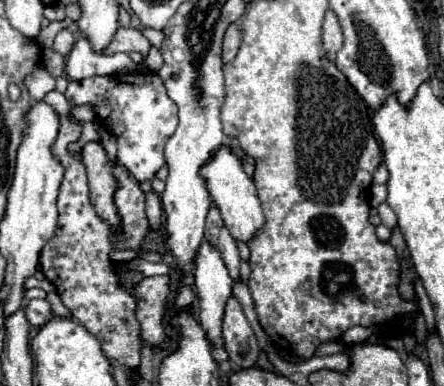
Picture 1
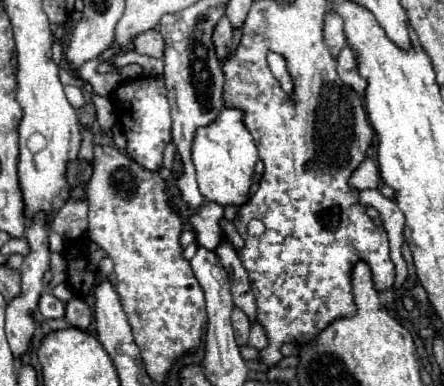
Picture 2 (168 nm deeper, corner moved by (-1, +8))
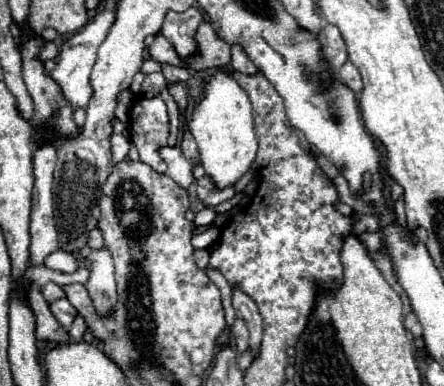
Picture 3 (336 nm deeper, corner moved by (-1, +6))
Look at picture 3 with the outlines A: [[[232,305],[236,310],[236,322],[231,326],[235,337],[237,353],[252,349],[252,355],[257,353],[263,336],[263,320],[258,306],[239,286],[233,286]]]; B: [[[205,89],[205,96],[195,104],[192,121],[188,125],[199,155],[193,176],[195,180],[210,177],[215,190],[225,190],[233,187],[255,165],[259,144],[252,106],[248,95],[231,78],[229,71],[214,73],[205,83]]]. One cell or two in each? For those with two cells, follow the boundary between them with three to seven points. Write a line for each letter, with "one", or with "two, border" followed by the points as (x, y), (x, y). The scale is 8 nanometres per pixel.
A: two, border (237, 318), (239, 317), (245, 324), (249, 346)
B: one

